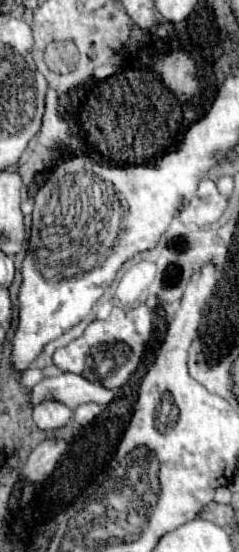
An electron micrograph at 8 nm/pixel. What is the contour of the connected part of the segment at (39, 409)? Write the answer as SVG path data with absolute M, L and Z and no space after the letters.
M42 400L34 406L34 422L42 430L58 430L72 416L72 410L58 400Z

